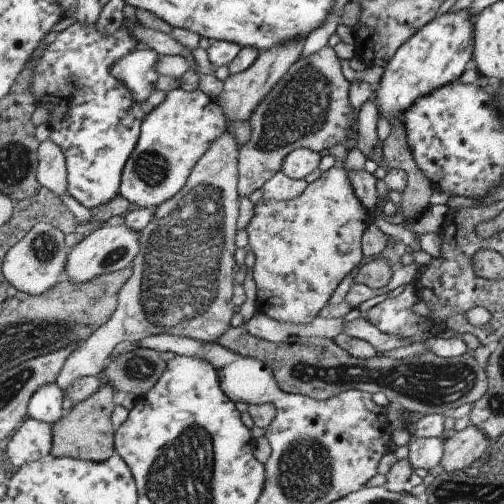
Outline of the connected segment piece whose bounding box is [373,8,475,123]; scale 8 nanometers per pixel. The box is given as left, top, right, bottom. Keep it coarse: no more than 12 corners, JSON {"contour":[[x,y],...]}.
{"contour":[[468,8],[424,24],[374,87],[390,123],[456,82],[474,54]]}

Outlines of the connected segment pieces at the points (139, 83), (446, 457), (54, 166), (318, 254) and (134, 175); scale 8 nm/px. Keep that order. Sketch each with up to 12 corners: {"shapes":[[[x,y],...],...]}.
{"shapes":[[[145,47],[112,72],[146,104],[162,76],[160,54]],[[476,426],[444,440],[439,469],[464,470],[491,445]],[[51,137],[39,146],[43,186],[70,195],[69,166],[62,144]],[[342,165],[247,228],[258,310],[308,324],[360,267]],[[179,87],[145,120],[121,195],[158,208],[228,128]]]}

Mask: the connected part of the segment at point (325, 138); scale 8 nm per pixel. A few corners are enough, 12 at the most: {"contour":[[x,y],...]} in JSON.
{"contour":[[331,46],[299,58],[251,119],[240,197],[358,115]]}

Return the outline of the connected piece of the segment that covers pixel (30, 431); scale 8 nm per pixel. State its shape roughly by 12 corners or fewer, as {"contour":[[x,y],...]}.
{"contour":[[29,418],[5,456],[20,469],[53,452],[54,426]]}

